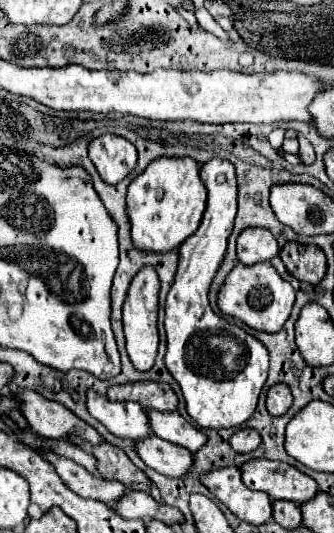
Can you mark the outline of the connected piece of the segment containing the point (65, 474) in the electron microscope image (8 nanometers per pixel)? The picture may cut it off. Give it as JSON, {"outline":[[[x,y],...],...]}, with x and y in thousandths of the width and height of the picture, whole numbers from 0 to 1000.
{"outline":[[[156,848],[138,852],[132,859],[162,871],[174,893],[246,934],[281,934],[335,953],[377,927],[377,916],[365,912],[365,904],[323,904],[293,889],[269,889],[257,886],[257,878],[234,874],[204,859],[168,856]]]}

